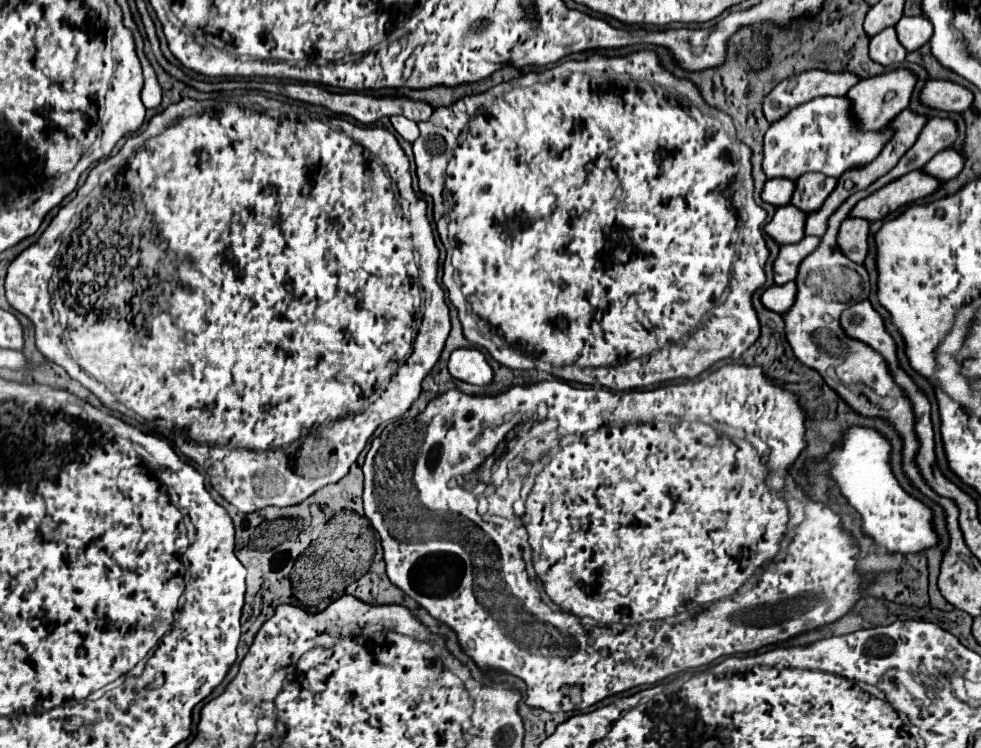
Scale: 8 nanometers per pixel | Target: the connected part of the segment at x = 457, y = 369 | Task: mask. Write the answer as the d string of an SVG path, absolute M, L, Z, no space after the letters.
M477 348L469 350L455 350L449 358L449 372L457 380L477 384L477 386L487 386L493 382L493 368L489 366L485 354Z

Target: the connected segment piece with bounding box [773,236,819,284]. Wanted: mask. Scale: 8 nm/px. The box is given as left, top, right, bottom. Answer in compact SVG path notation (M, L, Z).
M805 236L797 244L783 244L779 258L775 260L775 284L787 284L797 278L799 264L819 246L817 236Z

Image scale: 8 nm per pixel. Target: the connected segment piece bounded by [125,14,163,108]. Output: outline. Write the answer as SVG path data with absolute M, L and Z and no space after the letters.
M125 14L125 24L133 30L133 36L135 36L135 40L139 42L137 52L139 52L139 60L141 60L141 64L143 64L143 76L145 76L143 104L145 104L147 108L157 108L157 106L161 104L161 98L163 98L163 88L161 88L161 84L159 84L159 80L157 80L157 74L155 74L151 62L147 60L147 56L145 56L145 52L143 52L143 36L139 34L139 30L137 30L135 22L129 18L129 14Z

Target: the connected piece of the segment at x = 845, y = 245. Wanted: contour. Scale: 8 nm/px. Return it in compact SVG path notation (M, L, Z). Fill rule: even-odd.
M847 218L839 228L839 246L845 256L863 264L869 252L869 222L863 218Z

